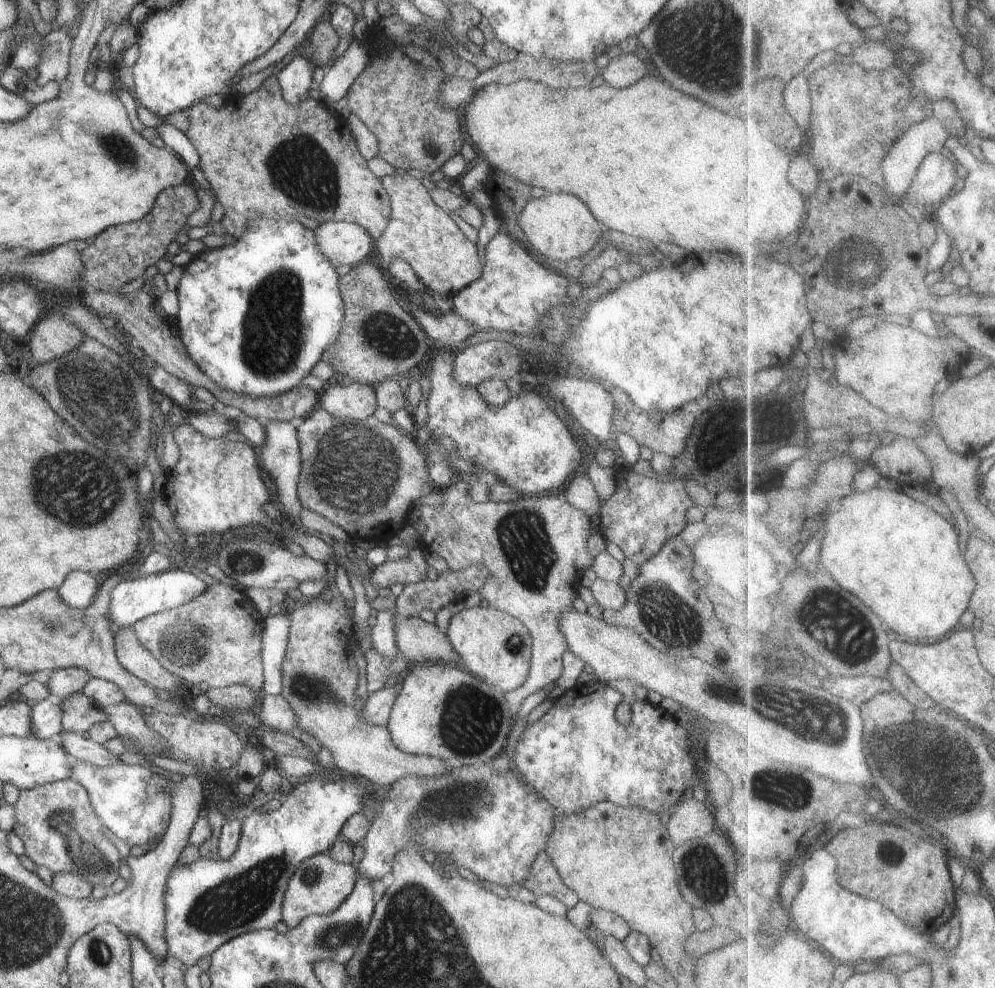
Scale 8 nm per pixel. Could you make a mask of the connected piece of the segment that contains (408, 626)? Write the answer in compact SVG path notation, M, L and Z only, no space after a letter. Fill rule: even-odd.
M395 610L395 631L399 654L408 658L410 662L444 662L460 666L461 656L454 650L446 634L440 632L435 624L424 622L419 617L401 617Z

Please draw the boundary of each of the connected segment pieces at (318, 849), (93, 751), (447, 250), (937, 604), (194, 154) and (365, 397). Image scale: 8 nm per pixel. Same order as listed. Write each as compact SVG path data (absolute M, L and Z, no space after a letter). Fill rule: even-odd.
M356 774L348 775L345 779L336 779L335 781L326 780L322 777L303 779L281 799L281 806L278 810L274 810L270 813L263 813L262 811L260 813L256 810L243 820L238 848L229 859L218 859L217 861L213 861L200 858L195 862L192 862L190 865L179 867L174 866L167 880L167 892L165 893L165 941L167 942L168 959L175 961L184 968L187 968L196 963L199 958L202 958L202 956L212 954L212 952L214 952L221 944L228 942L235 936L262 929L274 929L280 920L283 920L281 908L284 892L286 892L288 881L293 875L295 868L303 860L306 860L315 854L327 852L332 844L336 843L337 839L341 838L340 831L346 820L356 813L362 813L366 798L372 797L372 792L369 791L368 787L371 785L372 788L376 788L373 782L366 777L355 776Z
M62 730L56 739L68 754L76 757L79 761L92 763L97 767L120 762L119 756L109 752L104 745L82 737L81 733Z
M406 172L380 179L391 200L391 215L388 226L374 241L374 247L383 251L390 259L406 261L420 283L438 294L450 293L450 296L454 296L459 290L476 282L483 270L476 243L432 200L429 189L422 184L422 179Z
M874 487L869 491L855 490L851 495L846 495L841 501L836 504L836 509L832 509L830 522L828 522L828 532L825 534L824 550L822 550L822 560L824 566L828 568L828 572L836 578L836 580L848 588L850 592L854 592L856 596L860 596L870 608L874 608L884 620L886 624L896 630L898 634L906 635L912 642L937 642L938 638L946 638L954 633L954 628L960 624L960 618L964 616L964 612L971 608L974 593L978 588L976 576L971 569L971 564L968 564L968 559L965 553L960 550L960 533L954 521L946 520L943 513L938 514L936 508L930 507L914 498L910 498L908 494L904 494L901 490L886 489Z
M169 123L157 125L155 129L164 141L166 148L178 155L179 159L183 161L189 170L200 168L201 160L198 151L192 141L186 136L186 133L182 133L182 131Z
M354 383L326 386L319 395L317 408L339 419L363 421L374 414L377 398L374 386Z

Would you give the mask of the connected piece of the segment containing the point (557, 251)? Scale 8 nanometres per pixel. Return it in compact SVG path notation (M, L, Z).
M550 194L531 198L517 216L516 223L525 234L525 239L540 256L550 261L568 261L588 255L607 229L590 209L570 194Z

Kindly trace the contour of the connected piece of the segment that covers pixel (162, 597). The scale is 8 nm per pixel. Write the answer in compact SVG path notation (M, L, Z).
M174 566L168 571L119 582L111 592L109 606L111 629L115 634L115 630L132 627L140 619L181 607L201 595L207 588L208 585L204 581L187 570Z

